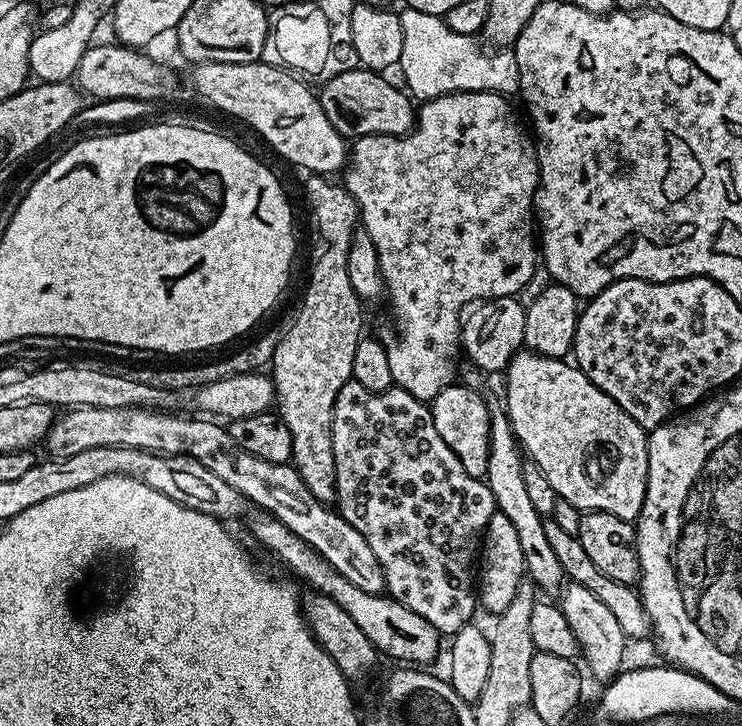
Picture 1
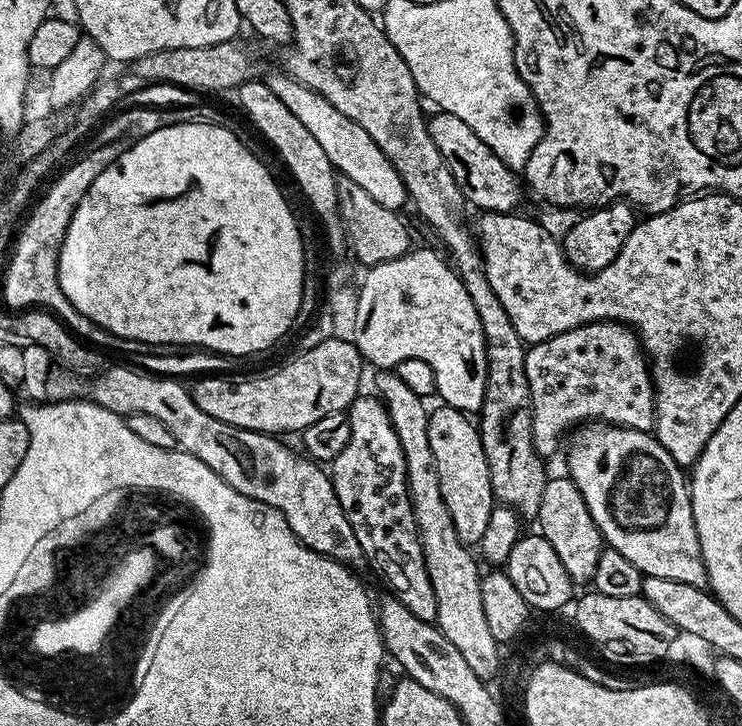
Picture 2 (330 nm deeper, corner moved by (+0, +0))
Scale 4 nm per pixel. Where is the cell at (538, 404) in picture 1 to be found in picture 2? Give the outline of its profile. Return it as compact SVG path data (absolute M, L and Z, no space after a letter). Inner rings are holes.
M589 422L577 427L572 438L566 472L578 486L605 545L634 562L645 576L670 578L673 582L686 582L686 586L708 588L706 562L702 558L702 546L694 526L690 484L685 469L670 458L666 446L659 444L652 432L617 428L615 424L603 422Z

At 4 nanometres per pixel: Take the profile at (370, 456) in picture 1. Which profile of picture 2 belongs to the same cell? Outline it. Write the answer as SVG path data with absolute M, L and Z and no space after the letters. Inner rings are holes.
M375 395L357 396L346 411L350 440L330 465L334 494L338 494L346 518L350 518L354 534L358 534L365 561L384 575L385 582L392 587L391 595L400 600L414 618L435 621L438 598L434 598L434 586L430 586L430 574L426 570L424 551L416 529L398 434L384 404Z

